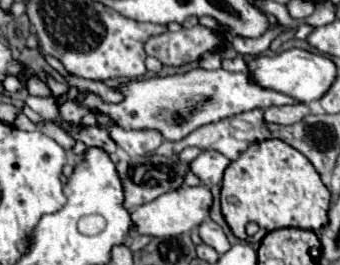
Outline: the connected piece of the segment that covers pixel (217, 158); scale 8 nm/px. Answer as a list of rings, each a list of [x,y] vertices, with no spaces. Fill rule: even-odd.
[[[201,151],[191,163],[191,171],[199,177],[203,185],[219,185],[223,179],[223,171],[231,161],[217,151]]]

